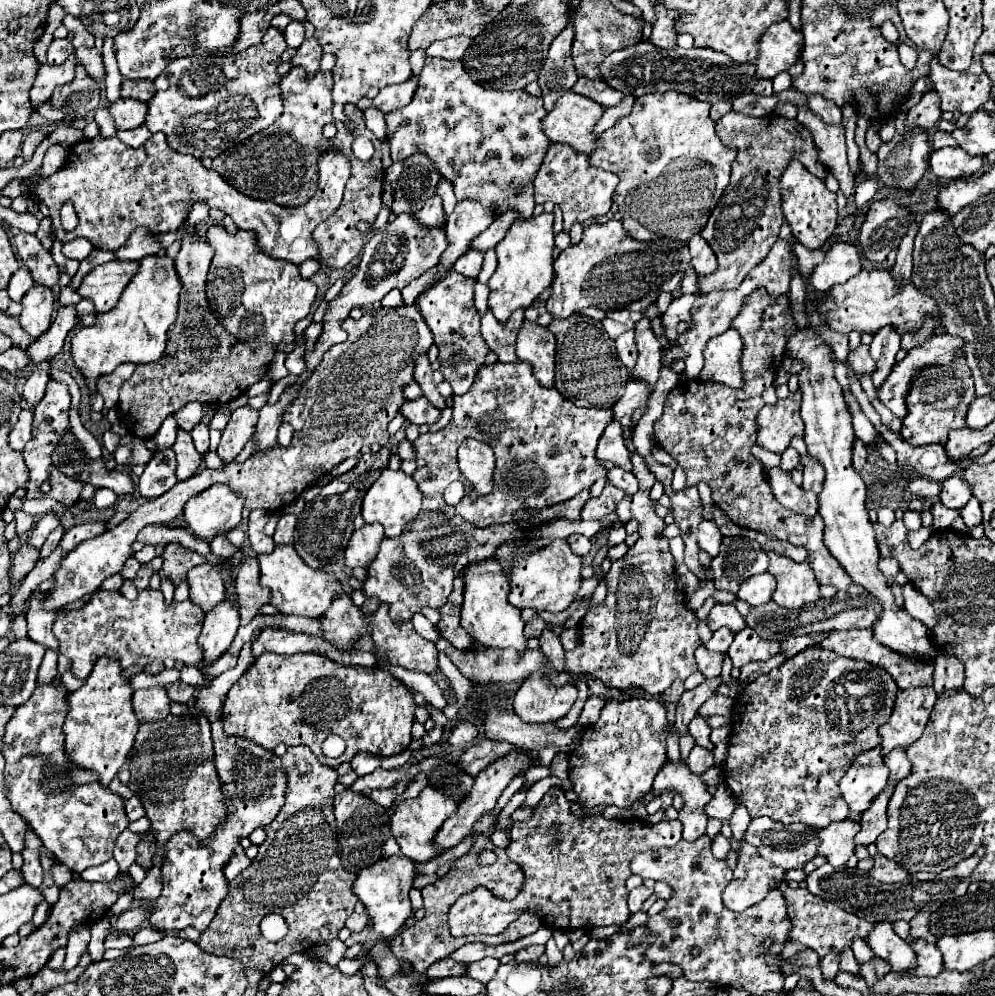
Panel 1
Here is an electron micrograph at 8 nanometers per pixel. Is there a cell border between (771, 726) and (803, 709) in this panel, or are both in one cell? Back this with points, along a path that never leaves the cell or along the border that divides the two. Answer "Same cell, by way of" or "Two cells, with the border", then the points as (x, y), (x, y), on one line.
Same cell, by way of (792, 726)

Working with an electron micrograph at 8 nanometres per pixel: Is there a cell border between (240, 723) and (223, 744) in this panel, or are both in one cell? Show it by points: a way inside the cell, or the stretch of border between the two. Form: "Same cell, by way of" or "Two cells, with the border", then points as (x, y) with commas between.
Two cells, with the border (221, 713), (223, 731), (226, 734), (248, 738), (249, 741), (255, 742), (257, 745), (264, 747), (266, 750), (273, 751)

